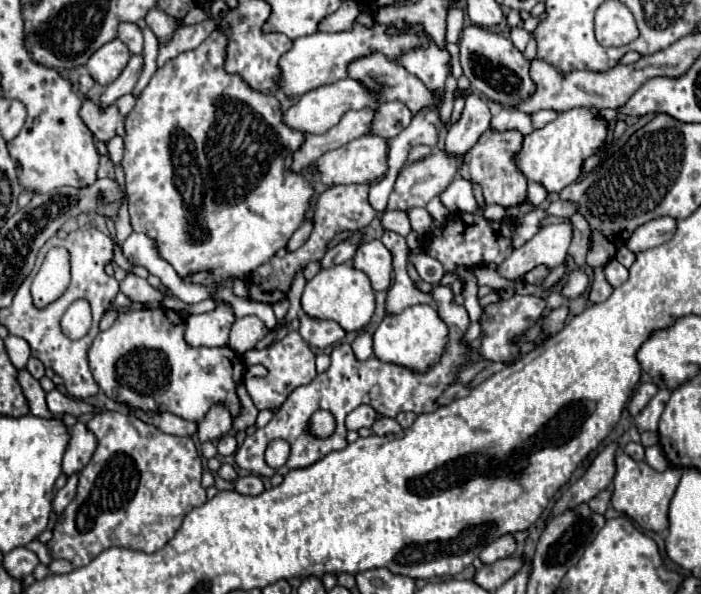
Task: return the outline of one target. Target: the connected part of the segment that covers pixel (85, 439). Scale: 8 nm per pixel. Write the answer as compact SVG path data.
M77 421L71 429L71 439L63 455L63 473L71 475L81 471L97 449L97 437L91 433L87 423Z

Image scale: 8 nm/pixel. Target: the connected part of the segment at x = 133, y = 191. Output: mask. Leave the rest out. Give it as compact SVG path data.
M216 28L209 39L205 39L197 49L179 53L175 59L171 59L165 67L157 69L157 73L151 77L149 85L141 91L133 111L125 119L125 155L123 155L123 169L125 169L125 189L129 199L129 215L131 215L131 227L133 231L141 231L157 241L159 253L165 261L169 261L179 277L187 283L205 285L209 281L221 283L225 277L237 277L245 279L247 273L255 271L261 263L271 259L279 249L283 249L289 241L289 237L303 225L305 213L309 211L309 201L313 197L313 175L315 167L305 167L301 171L293 171L293 153L303 145L305 135L299 131L291 131L281 121L281 103L273 95L263 95L259 91L251 91L239 75L227 75L223 71L223 55L225 55L227 39Z

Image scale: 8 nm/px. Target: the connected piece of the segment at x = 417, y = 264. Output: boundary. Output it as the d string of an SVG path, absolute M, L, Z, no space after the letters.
M427 253L409 255L409 263L417 269L419 277L427 283L437 283L443 277L443 267L437 259L431 259Z

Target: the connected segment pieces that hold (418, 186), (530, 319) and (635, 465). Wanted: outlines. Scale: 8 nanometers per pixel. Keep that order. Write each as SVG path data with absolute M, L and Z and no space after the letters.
M435 149L429 157L425 157L423 161L417 161L409 167L405 167L395 181L395 187L389 195L389 203L387 209L411 209L411 207L425 207L433 197L441 195L447 185L455 179L455 175L461 171L463 165L463 157L465 155L451 155L445 149Z
M513 295L511 299L505 299L501 303L489 305L483 309L481 327L483 327L483 343L481 343L481 355L491 361L505 361L513 363L519 359L519 347L513 343L515 337L519 337L523 331L535 325L535 321L541 317L545 309L545 299L535 295Z
M619 453L615 457L615 465L617 473L613 477L613 497L611 497L613 507L647 531L655 533L665 531L669 527L669 501L679 485L681 469L667 467L665 471L655 471L645 461L635 461L627 453Z

